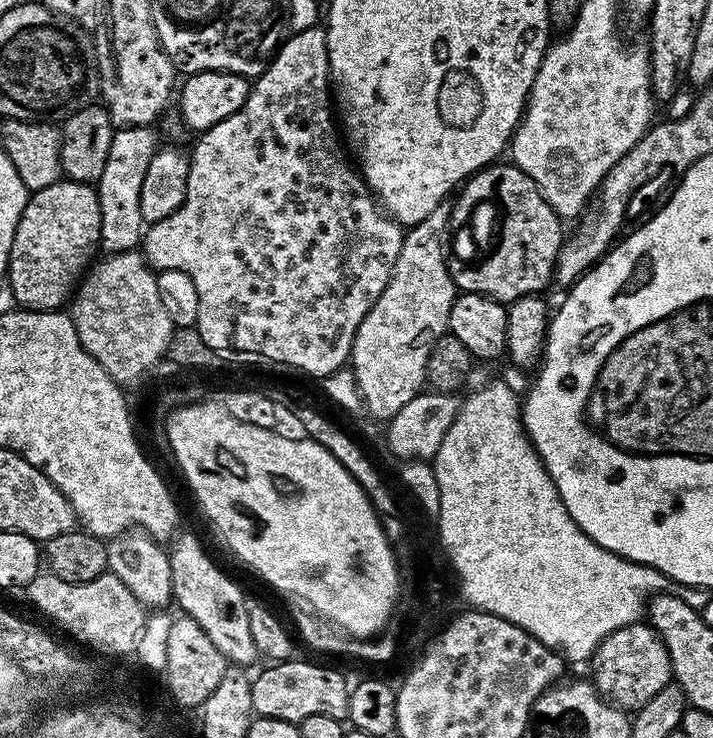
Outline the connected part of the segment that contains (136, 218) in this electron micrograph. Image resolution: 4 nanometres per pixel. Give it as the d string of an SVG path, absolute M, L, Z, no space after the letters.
M148 126L116 128L110 142L110 155L102 178L97 180L94 189L101 206L101 234L99 247L105 253L131 252L139 249L146 225L142 218L142 182L146 179L146 169L158 150L156 136Z

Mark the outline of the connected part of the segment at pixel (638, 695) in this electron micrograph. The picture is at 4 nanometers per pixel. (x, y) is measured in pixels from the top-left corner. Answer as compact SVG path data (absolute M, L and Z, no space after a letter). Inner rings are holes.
M644 622L628 624L614 630L596 648L590 661L595 691L603 699L620 710L635 710L642 707L662 686L673 683L670 654L662 637ZM629 708L629 709L628 709Z

